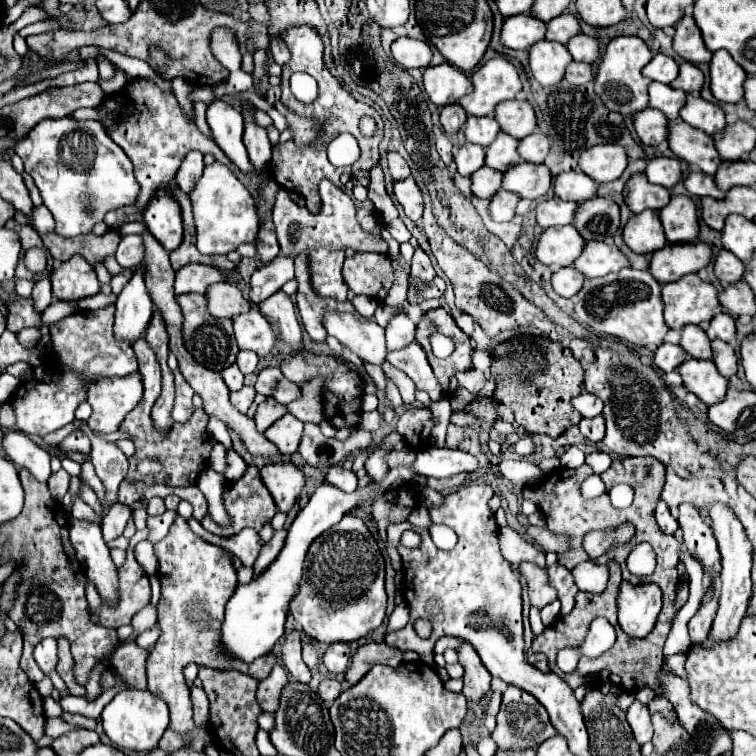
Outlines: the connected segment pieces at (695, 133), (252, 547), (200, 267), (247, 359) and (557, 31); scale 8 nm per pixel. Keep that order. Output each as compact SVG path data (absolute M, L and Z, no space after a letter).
M681 120L669 122L667 142L677 158L685 160L687 164L699 168L705 174L715 174L719 164L723 162L715 148L713 136L709 136L703 130L697 130Z
M194 517L188 520L190 528L200 538L206 542L211 542L215 546L221 546L225 550L229 550L235 558L239 558L245 566L253 566L259 550L261 550L261 540L259 540L259 534L251 528L243 528L239 534L235 536L229 536L229 538L221 538L221 536L215 536L207 530L203 530L203 526Z
M187 264L183 266L175 276L175 294L187 294L187 292L199 292L205 294L211 284L225 282L227 278L219 268L207 266L207 264Z
M241 350L241 352L237 354L237 366L241 368L241 372L243 372L243 374L251 374L251 372L255 372L257 362L259 362L259 356L257 356L255 352Z
M561 14L559 18L553 18L551 22L547 22L547 36L545 36L547 40L567 44L577 34L581 34L581 26L577 16L573 14Z

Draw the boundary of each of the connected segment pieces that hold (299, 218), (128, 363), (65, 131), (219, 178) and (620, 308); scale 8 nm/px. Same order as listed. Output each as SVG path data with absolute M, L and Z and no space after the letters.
M324 179L319 184L319 193L322 193L321 212L311 214L307 208L299 208L291 198L287 190L279 190L275 206L273 206L273 222L277 230L277 240L281 246L281 252L287 252L291 256L297 256L299 252L309 254L309 268L311 268L311 280L315 290L321 296L333 296L339 300L347 300L347 284L341 276L341 266L345 260L345 248L355 248L363 252L389 252L389 244L377 236L365 232L357 218L355 218L355 204L353 200L343 192L341 188Z
M113 306L95 312L77 312L49 326L53 350L47 358L51 368L59 368L59 380L53 382L33 382L25 384L25 392L15 392L11 404L15 404L17 426L23 434L47 436L65 424L75 420L77 406L87 398L87 382L97 382L99 378L129 376L137 372L137 358L129 342L119 342L113 334Z
M43 120L15 144L15 154L21 156L25 172L33 176L41 192L43 204L55 216L59 236L89 234L109 210L135 204L139 196L131 160L97 120Z
M219 162L205 166L203 176L195 184L195 190L189 194L193 202L193 214L197 224L197 250L201 254L227 254L237 250L243 242L253 242L259 232L259 218L255 202L247 188L241 186L237 176Z
M623 268L617 274L593 278L583 284L583 290L575 296L577 320L597 334L611 334L625 344L647 346L657 350L669 332L663 318L661 284L647 272L635 268Z

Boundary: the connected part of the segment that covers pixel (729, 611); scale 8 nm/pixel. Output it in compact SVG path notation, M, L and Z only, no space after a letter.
M713 502L707 506L707 516L711 520L711 528L715 530L715 538L719 542L719 554L721 554L721 594L719 594L719 608L711 626L711 632L707 636L707 648L715 642L727 642L735 638L741 620L747 614L747 602L751 598L751 544L747 540L747 534L737 520L737 516L731 512L729 506L721 502Z

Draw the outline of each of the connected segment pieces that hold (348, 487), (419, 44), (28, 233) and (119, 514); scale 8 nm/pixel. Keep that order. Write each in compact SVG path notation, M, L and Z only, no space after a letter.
M331 466L327 476L325 476L325 482L343 490L343 492L355 492L357 490L357 476L353 470L345 470L343 466Z
M401 36L399 40L393 42L391 46L393 52L393 60L401 66L409 68L427 68L431 62L431 46L423 40L415 40L409 36Z
M11 220L11 222L5 224L5 228L15 230L15 232L19 234L21 244L23 244L23 250L29 250L29 248L43 248L43 240L39 238L39 234L37 234L31 226L23 226L23 224Z
M115 504L105 516L103 516L103 538L105 542L115 540L123 534L123 528L131 516L131 508L123 504Z

